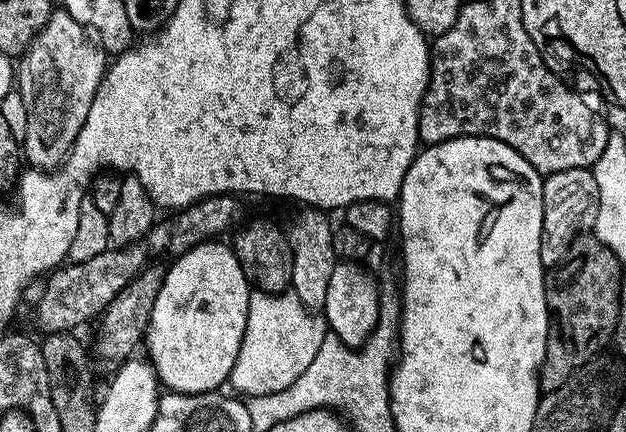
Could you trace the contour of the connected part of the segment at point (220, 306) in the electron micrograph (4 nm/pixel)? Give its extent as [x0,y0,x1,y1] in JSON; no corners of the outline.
[144,242,251,394]

